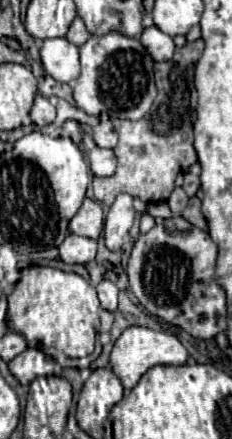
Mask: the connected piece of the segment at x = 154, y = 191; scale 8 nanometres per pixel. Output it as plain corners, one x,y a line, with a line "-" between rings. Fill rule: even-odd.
203,40
187,42
183,48
175,50
175,56
167,62
155,64
155,84
157,98
141,120
119,120
115,118
115,132
119,134
119,144
115,148
117,170
109,178
93,178
95,198
111,206
115,196
125,192
133,198
141,198
145,204
165,202
175,188
175,178
197,162
193,148
193,112
197,106
197,92
193,86
193,68
203,52

